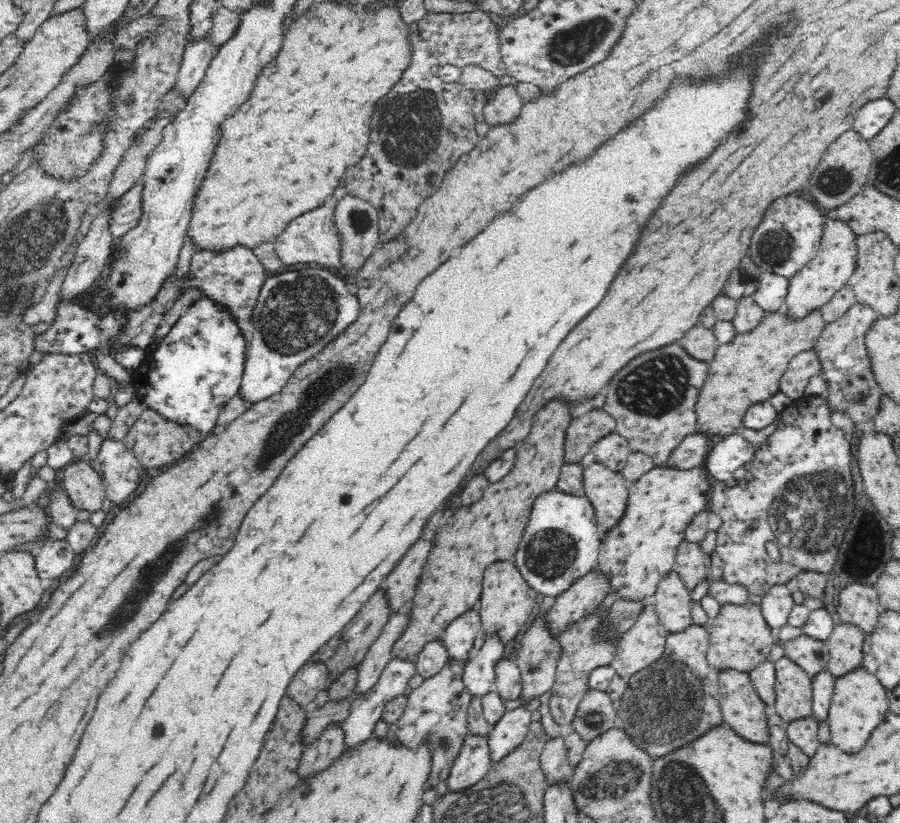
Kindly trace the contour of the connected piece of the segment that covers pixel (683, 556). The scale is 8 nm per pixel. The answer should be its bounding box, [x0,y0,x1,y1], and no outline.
[676,539,709,592]

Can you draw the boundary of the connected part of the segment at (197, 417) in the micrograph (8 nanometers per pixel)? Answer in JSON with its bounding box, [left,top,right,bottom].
[132,296,246,434]

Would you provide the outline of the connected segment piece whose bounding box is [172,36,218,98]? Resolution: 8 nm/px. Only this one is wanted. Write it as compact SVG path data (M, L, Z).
M208 36L188 43L180 64L176 85L172 90L177 90L179 94L189 98L206 75L217 48Z

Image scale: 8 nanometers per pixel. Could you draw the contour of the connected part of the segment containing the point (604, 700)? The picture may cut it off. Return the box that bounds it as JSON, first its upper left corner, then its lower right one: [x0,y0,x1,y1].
[573,690,618,741]

